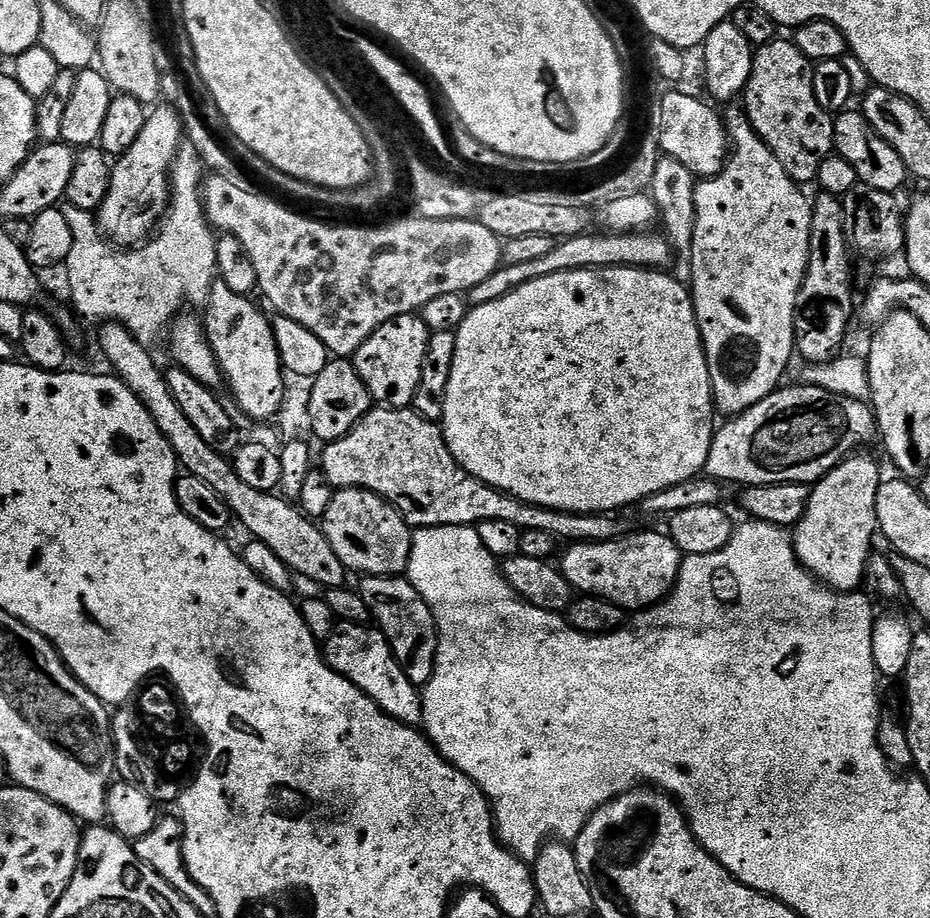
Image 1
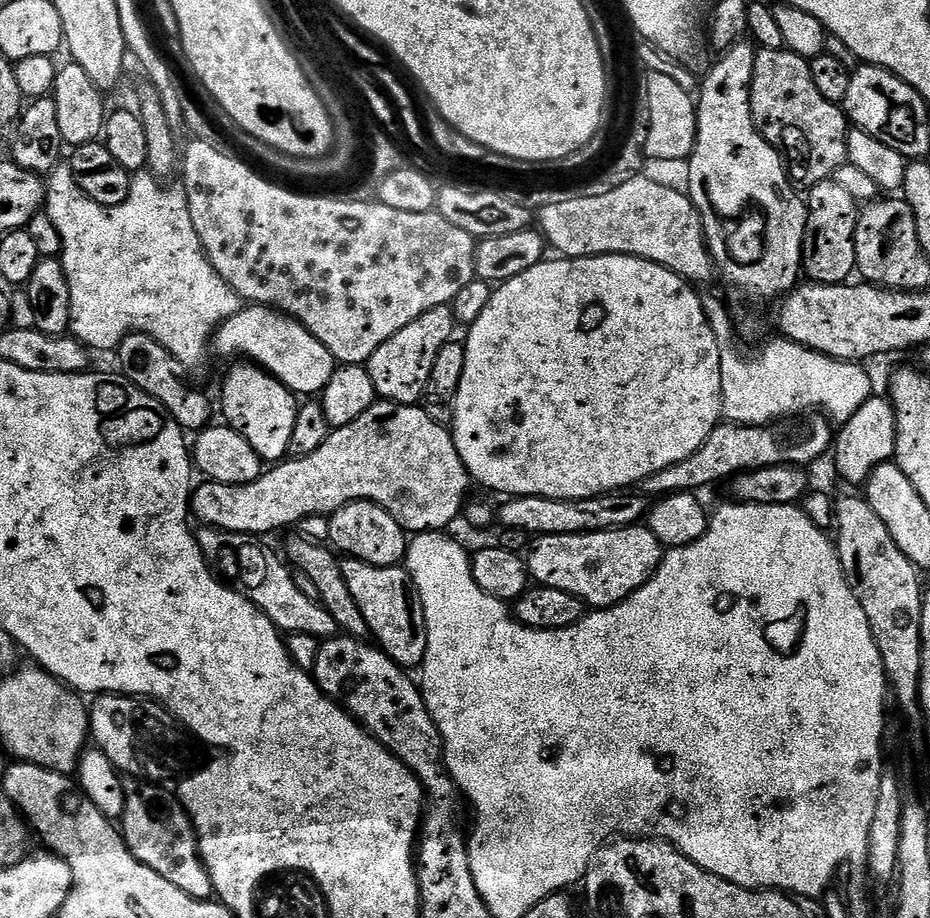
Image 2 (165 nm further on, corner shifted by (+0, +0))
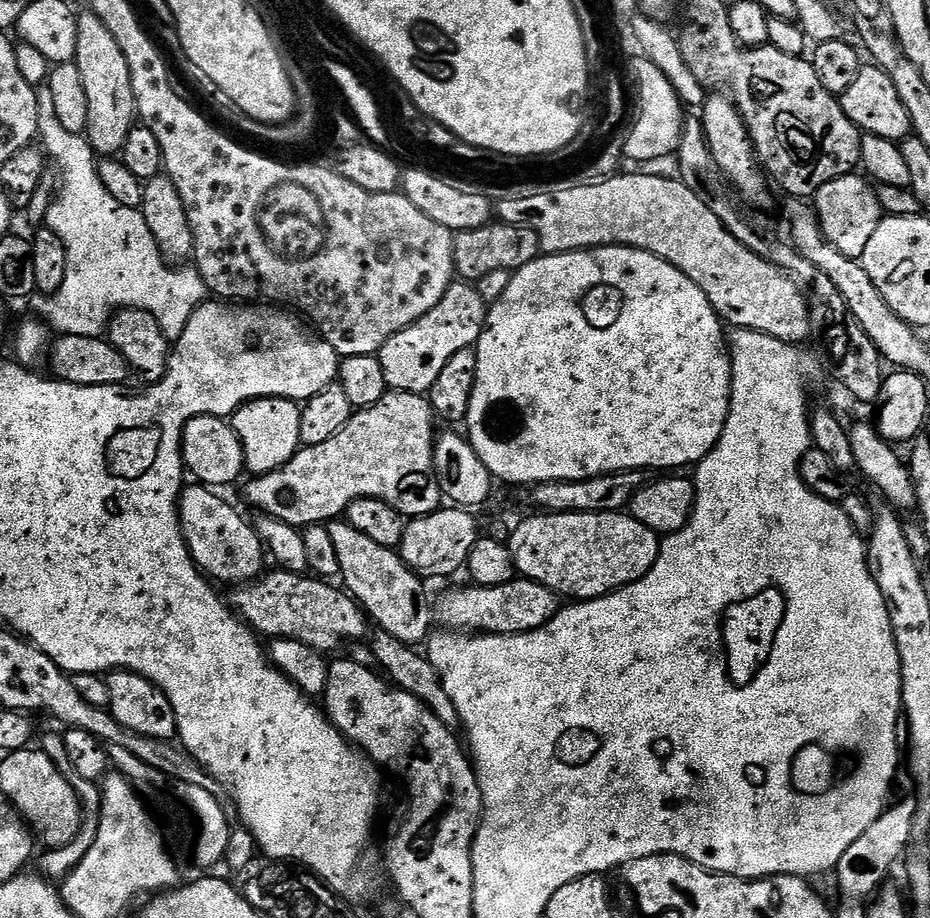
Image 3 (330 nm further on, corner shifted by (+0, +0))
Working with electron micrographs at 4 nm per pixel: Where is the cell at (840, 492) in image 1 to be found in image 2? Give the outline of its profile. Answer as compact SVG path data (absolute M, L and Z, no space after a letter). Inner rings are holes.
M874 394L845 424L839 425L834 436L836 468L840 471L840 480L857 486L867 481L869 474L878 464L887 464L896 454L896 409L891 399Z

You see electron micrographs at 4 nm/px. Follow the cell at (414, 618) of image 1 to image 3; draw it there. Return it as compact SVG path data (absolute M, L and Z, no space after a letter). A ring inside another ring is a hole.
M332 522L327 527L338 554L343 587L364 609L369 621L379 631L398 638L398 642L423 645L434 628L434 608L430 600L428 604L428 596L424 593L425 581L406 567L397 549L378 546L346 522Z

